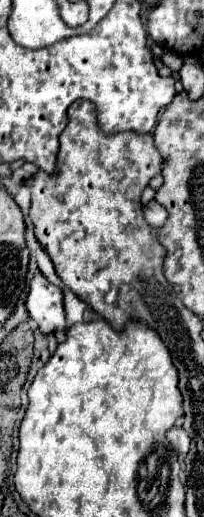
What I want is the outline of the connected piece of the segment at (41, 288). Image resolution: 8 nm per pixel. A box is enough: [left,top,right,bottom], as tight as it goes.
[26,272,66,334]

